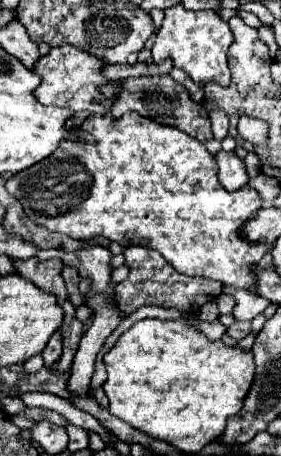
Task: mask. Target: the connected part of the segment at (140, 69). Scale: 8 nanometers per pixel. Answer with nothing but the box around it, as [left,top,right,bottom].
[103,60,173,80]

